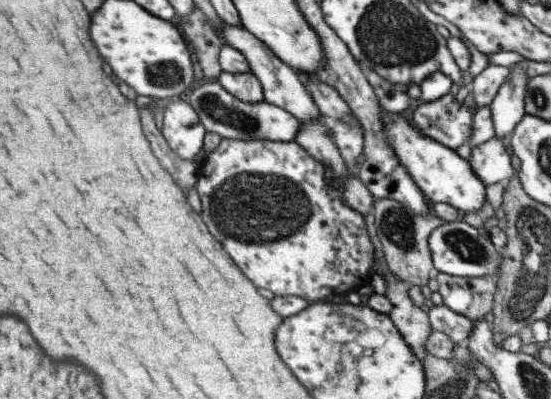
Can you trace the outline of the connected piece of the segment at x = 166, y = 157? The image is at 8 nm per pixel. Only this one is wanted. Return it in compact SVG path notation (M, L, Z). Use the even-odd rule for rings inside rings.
M149 108L139 109L138 114L141 119L143 135L147 137L151 151L153 151L153 155L157 157L159 165L169 173L173 181L179 187L187 192L195 185L197 166L193 164L193 161L179 160L179 158L171 152L160 130L155 127L153 112L151 112Z

